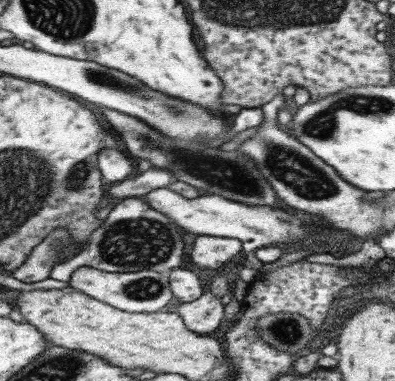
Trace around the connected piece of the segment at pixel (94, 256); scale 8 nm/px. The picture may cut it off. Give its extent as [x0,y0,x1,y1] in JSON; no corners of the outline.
[49,197,185,282]

